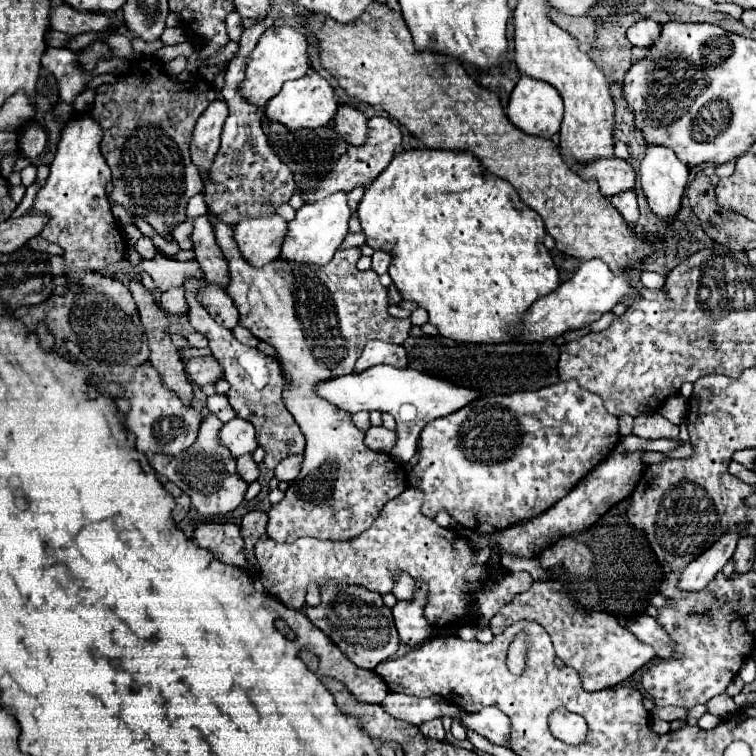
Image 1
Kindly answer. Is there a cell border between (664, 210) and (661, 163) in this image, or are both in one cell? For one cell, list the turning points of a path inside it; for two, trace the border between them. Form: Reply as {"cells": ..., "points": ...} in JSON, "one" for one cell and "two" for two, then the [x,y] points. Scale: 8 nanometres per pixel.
{"cells":"one","points":[[655,175]]}

